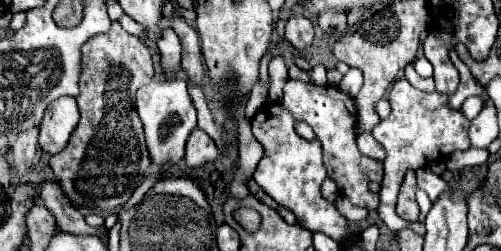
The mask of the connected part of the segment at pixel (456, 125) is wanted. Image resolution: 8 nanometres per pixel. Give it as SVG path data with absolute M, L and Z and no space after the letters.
M399 79L393 83L391 91L389 91L389 105L391 105L391 113L387 119L381 119L371 135L385 147L387 151L387 159L385 159L385 175L383 175L383 185L379 191L379 219L393 231L397 233L399 229L407 227L409 223L405 219L401 219L395 213L395 201L397 201L397 193L399 193L399 185L403 181L403 175L409 169L419 169L429 165L431 161L437 159L445 159L449 157L453 151L461 149L469 149L469 119L461 113L461 109L451 109L451 105L447 105L449 95L443 93L423 93L417 91L415 87L411 87L411 83L407 79Z

